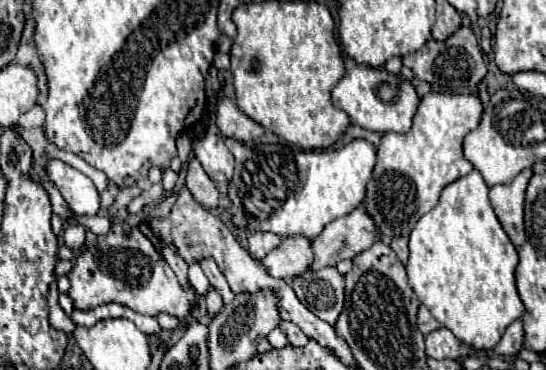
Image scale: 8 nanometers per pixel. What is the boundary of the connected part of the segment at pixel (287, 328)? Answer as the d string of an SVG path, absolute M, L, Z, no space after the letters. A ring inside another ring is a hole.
M281 321L279 325L283 329L283 333L287 335L287 339L291 341L291 345L295 347L305 347L309 343L309 337L295 325L295 323L289 323L289 321Z

